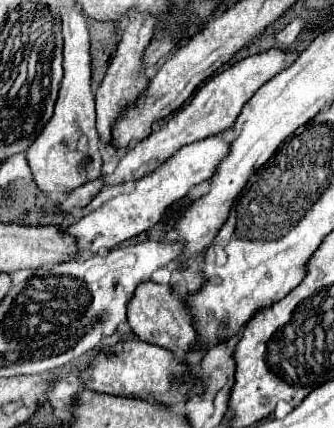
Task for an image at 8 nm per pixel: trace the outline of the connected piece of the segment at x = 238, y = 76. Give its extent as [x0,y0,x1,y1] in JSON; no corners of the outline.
[59,49,287,215]

